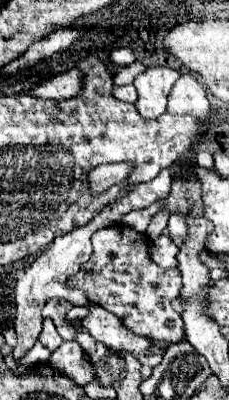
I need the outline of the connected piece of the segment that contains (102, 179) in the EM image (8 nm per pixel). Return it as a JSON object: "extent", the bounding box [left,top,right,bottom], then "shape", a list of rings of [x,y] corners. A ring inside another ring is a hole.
{"extent":[88,163,132,195],"shape":[[[116,163],[116,165],[98,165],[92,169],[88,183],[92,185],[92,193],[98,195],[104,189],[108,189],[114,183],[124,183],[130,175],[132,165],[130,163]]]}

